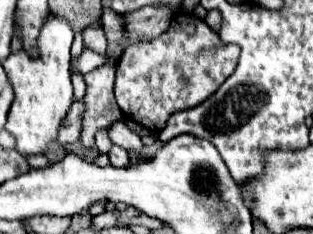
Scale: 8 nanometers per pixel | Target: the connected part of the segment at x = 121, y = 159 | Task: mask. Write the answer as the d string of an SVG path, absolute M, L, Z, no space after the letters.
M112 146L108 152L108 158L110 158L112 166L126 166L128 164L128 152L120 146Z

